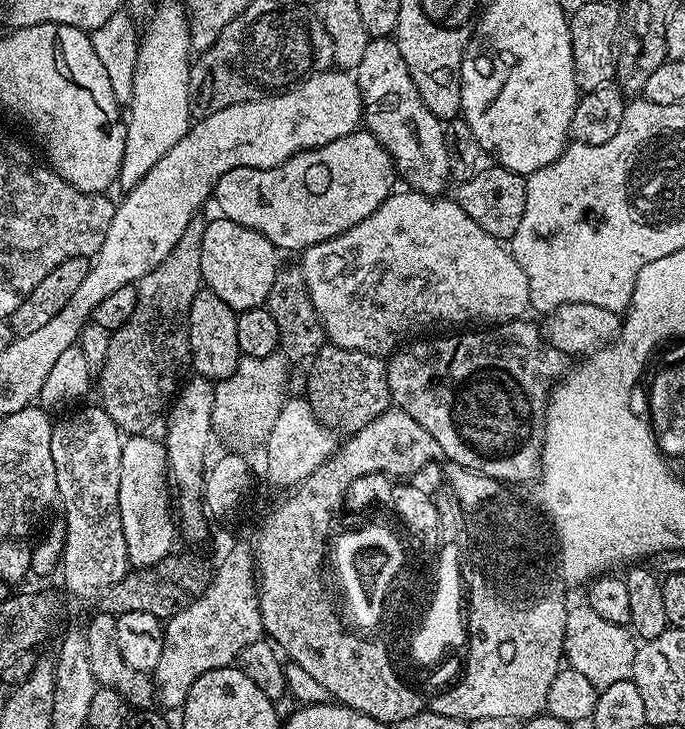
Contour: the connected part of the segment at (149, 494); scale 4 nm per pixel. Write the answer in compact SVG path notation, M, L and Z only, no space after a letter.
M132 434L122 446L122 479L118 482L118 510L122 514L122 534L126 534L128 563L133 569L149 568L162 558L173 555L172 548L178 541L178 524L174 519L174 508L170 503L170 477L165 447L159 439L149 434Z

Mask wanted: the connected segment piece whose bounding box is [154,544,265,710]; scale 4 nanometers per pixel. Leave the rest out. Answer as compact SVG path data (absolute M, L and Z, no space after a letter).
M240 544L228 552L228 557L216 568L212 581L207 581L200 597L182 611L174 613L164 624L162 658L154 673L156 700L159 707L183 709L190 694L190 686L210 670L227 668L237 663L238 657L250 642L265 635L260 613L258 565L251 547Z

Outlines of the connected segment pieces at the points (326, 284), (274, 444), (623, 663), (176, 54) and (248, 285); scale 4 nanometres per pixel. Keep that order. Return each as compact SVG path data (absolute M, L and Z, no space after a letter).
M411 190L400 191L393 191L392 195L386 198L386 202L382 202L382 206L378 206L378 210L374 210L374 214L370 214L370 218L362 218L362 222L358 222L358 226L350 226L350 230L346 230L326 242L318 242L314 246L303 249L302 267L306 286L312 291L314 310L318 310L321 322L326 325L326 336L331 343L344 347L346 350L362 351L384 358L401 347L403 340L400 339L403 336L411 337L413 335L413 333L411 334L412 328L428 328L431 324L472 326L475 325L472 324L475 320L480 323L477 325L492 326L497 322L519 320L527 313L524 311L529 311L530 286L526 282L526 274L522 270L522 266L518 266L516 260L506 258L506 248L501 241L486 234L486 230L482 230L482 226L478 226L478 222L474 222L474 218L470 218L470 214L466 214L466 210L462 210L462 206L458 206L455 199L444 200L445 198L435 196L423 196L422 193Z
M285 399L278 410L278 418L274 418L274 426L262 445L264 472L268 475L269 482L276 488L284 488L280 490L295 488L307 476L314 474L318 466L322 466L331 458L338 447L338 439L336 440L335 436L337 437L333 429L315 416L307 399Z
M586 606L570 608L566 618L563 659L567 667L578 670L578 674L583 674L585 678L590 678L590 682L594 682L598 690L614 682L632 679L637 647L637 637L625 625L606 622Z
M185 15L180 20L180 40L147 40L139 37L139 48L136 58L136 73L133 74L133 94L126 108L126 127L124 129L124 157L118 177L121 189L130 189L149 173L162 156L174 147L174 142L188 133L190 113L188 110L188 69L190 55L193 51L192 38L188 35L188 18Z
M215 219L205 223L202 234L203 287L218 294L218 298L222 298L222 302L226 302L226 306L233 308L237 314L265 307L278 271L278 249L262 234L246 226L238 226L238 222Z

